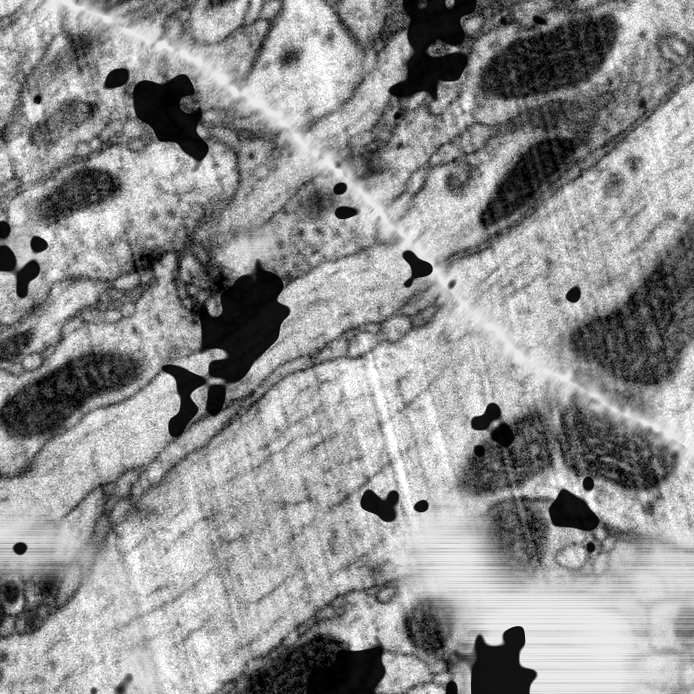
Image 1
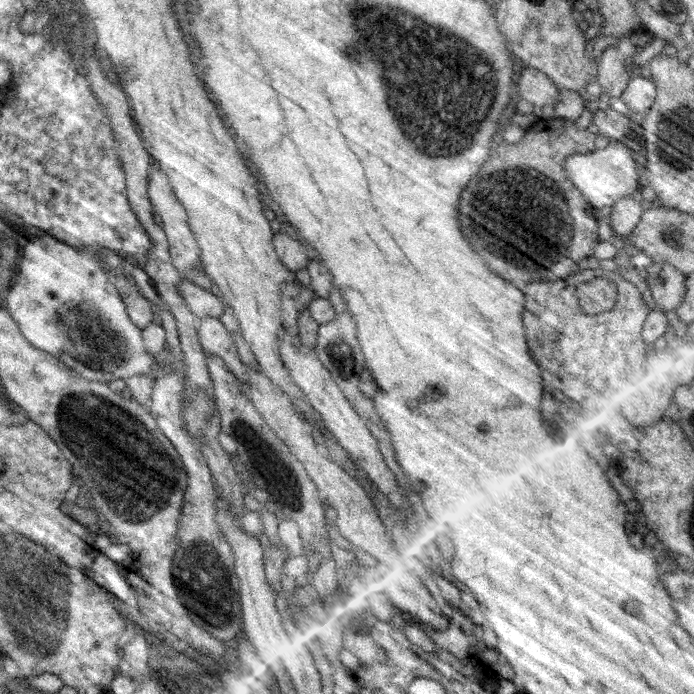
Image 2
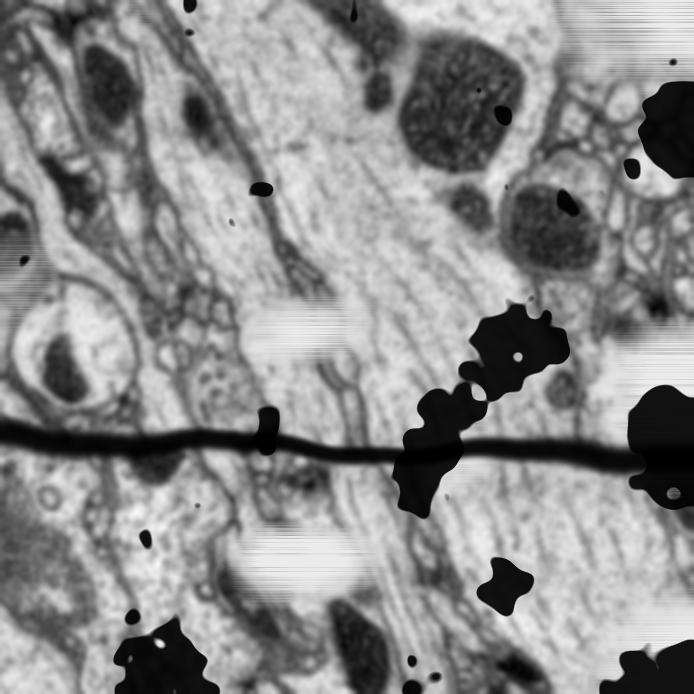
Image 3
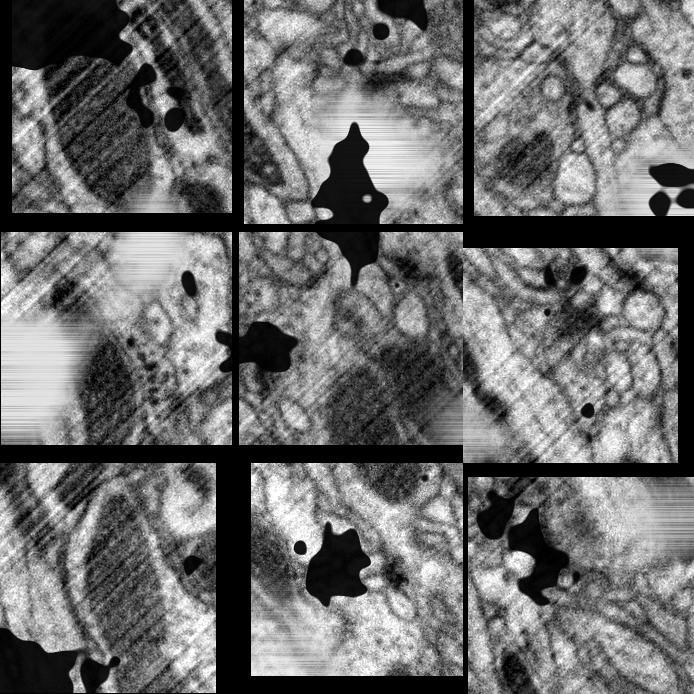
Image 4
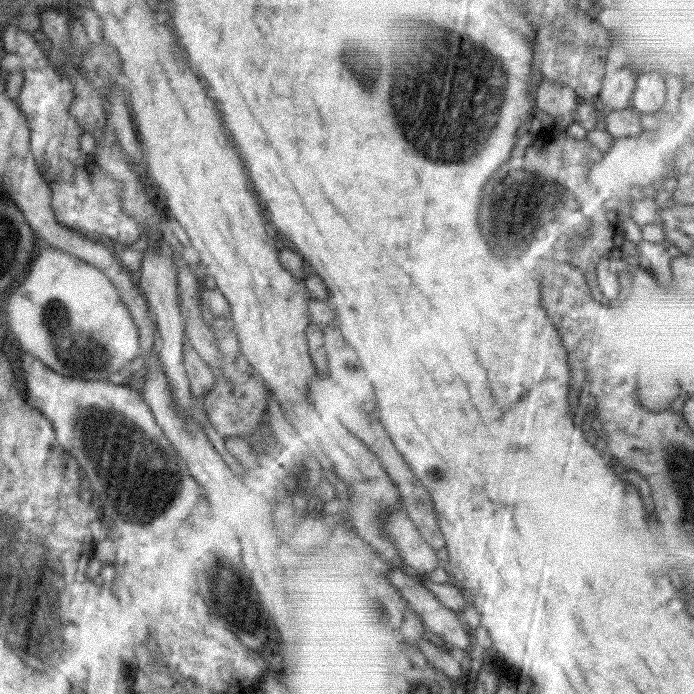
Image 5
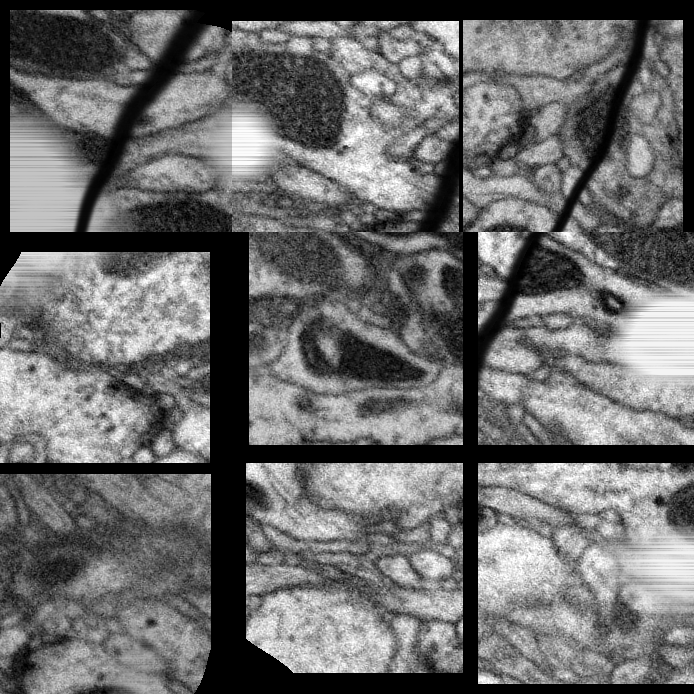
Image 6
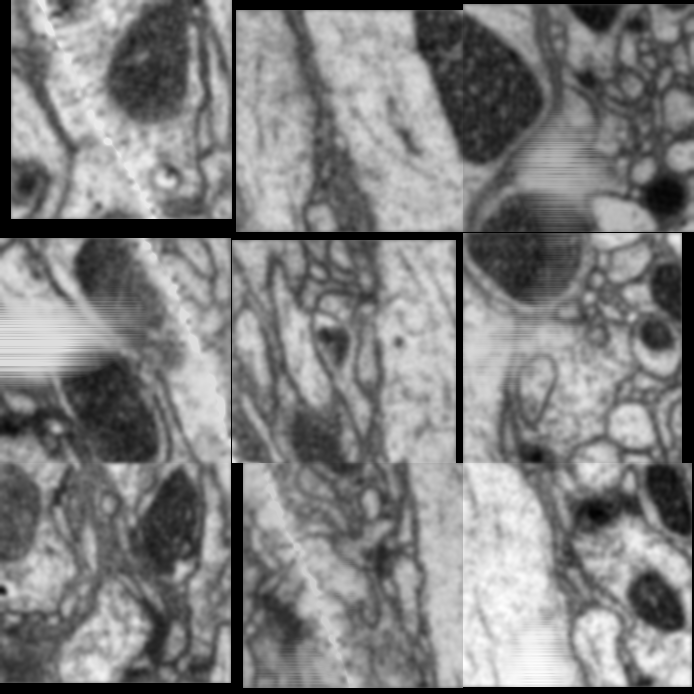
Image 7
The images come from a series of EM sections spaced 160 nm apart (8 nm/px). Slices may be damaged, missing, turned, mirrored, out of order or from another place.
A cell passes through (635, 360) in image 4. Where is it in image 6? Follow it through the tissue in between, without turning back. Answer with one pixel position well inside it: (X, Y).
(396, 568)

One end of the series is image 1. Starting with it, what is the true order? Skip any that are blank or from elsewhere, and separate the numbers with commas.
1, 3, 5, 2, 7, 6, 4

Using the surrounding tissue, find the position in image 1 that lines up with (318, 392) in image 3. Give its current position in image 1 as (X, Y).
(322, 329)

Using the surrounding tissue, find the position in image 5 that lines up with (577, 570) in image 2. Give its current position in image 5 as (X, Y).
(575, 571)

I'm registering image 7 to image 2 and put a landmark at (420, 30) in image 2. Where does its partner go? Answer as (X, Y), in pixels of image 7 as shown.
(491, 45)

